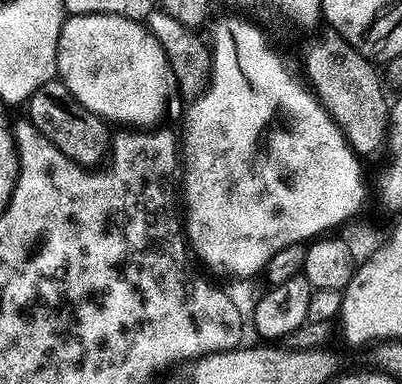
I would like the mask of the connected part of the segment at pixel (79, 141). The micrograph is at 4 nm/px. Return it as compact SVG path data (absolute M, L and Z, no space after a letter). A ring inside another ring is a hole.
M60 79L42 84L30 97L26 108L33 125L68 158L87 167L97 166L105 160L112 140L107 122L76 100Z

